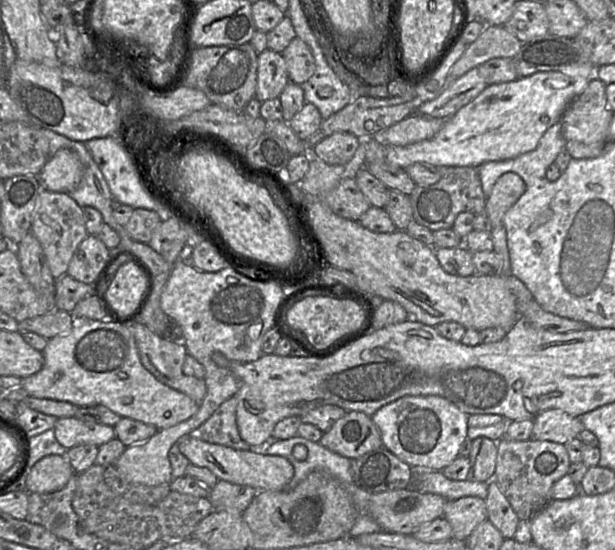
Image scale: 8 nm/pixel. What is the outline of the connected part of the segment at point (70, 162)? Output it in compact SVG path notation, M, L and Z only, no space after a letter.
M59 149L38 175L41 187L53 192L71 192L83 177L83 164L70 149Z

